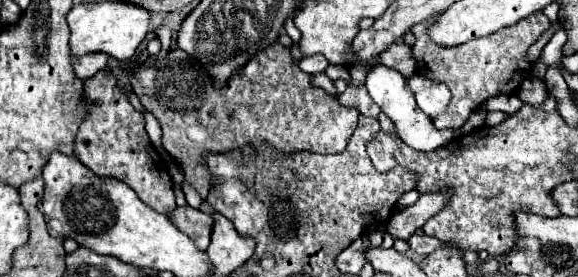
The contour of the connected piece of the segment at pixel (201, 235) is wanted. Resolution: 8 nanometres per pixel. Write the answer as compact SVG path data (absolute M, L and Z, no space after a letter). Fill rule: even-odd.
M183 206L183 208L175 208L169 214L169 220L181 230L185 232L199 250L207 250L209 240L211 240L211 228L213 228L213 218L209 214L203 214L201 210L195 210L191 206Z

